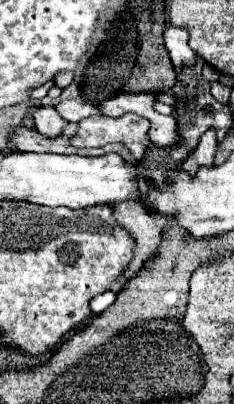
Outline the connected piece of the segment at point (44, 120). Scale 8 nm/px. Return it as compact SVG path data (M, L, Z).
M52 106L38 108L34 112L34 124L36 124L36 130L46 138L58 138L62 130L68 126L68 122Z

